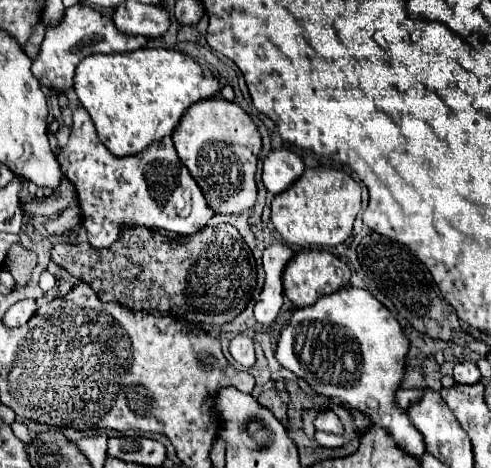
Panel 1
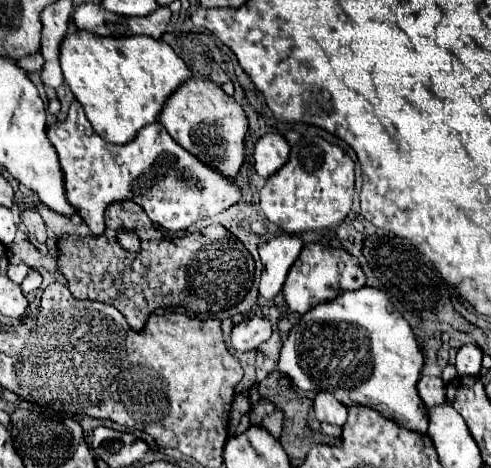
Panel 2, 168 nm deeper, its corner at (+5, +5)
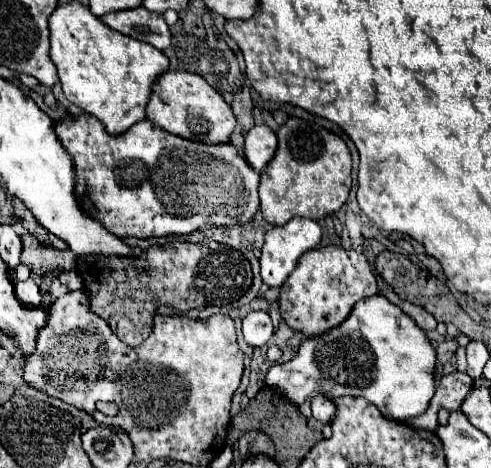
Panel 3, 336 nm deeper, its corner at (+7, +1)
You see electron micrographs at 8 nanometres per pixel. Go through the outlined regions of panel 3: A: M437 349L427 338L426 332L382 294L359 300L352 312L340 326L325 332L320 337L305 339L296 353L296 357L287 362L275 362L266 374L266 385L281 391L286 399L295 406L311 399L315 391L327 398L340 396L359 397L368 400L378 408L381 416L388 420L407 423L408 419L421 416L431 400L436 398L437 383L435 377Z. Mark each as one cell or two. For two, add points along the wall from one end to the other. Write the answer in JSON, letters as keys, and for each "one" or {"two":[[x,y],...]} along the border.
{"A":"one"}

